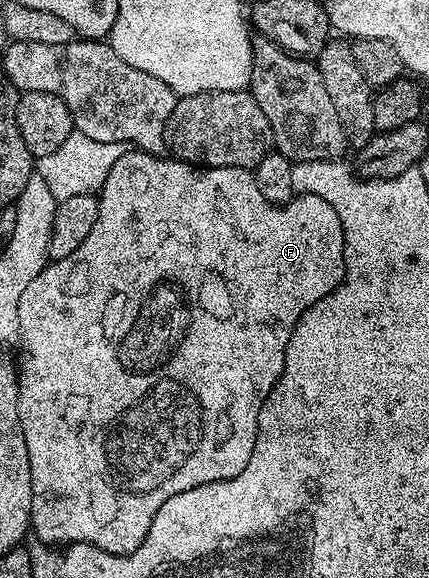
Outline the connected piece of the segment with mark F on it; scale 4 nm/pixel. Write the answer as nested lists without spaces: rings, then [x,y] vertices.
[[[138,149],[124,150],[123,156],[109,169],[109,177],[105,177],[103,190],[98,192],[99,212],[97,213],[97,225],[91,227],[89,237],[69,257],[48,262],[33,281],[29,281],[25,293],[21,293],[21,301],[17,304],[17,321],[19,322],[19,359],[17,358],[17,370],[19,372],[19,412],[21,413],[21,429],[25,429],[25,445],[29,449],[29,469],[33,481],[33,505],[31,506],[31,531],[38,542],[48,545],[66,545],[68,543],[88,543],[97,545],[105,553],[114,555],[132,555],[143,541],[149,529],[153,525],[153,517],[157,517],[157,509],[169,501],[169,497],[177,497],[177,493],[185,493],[185,489],[193,489],[197,485],[206,483],[222,483],[228,479],[236,479],[249,465],[249,457],[253,457],[253,445],[257,441],[257,417],[261,413],[261,405],[269,397],[269,393],[277,385],[277,381],[283,372],[285,365],[285,353],[291,340],[293,329],[297,321],[303,316],[309,307],[317,301],[321,301],[329,293],[333,293],[343,284],[343,226],[341,217],[325,201],[316,195],[296,194],[290,201],[282,205],[265,201],[261,197],[261,189],[257,189],[257,181],[254,174],[246,167],[201,167],[193,163],[184,163],[181,159],[164,157],[163,155],[151,155],[147,151]]]

